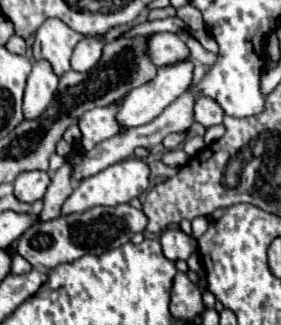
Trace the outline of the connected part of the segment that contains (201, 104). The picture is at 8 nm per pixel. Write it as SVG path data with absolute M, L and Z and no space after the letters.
M207 95L197 97L195 103L195 121L199 121L203 127L213 127L223 123L225 113L221 111L219 103L213 103L213 99L209 99Z

